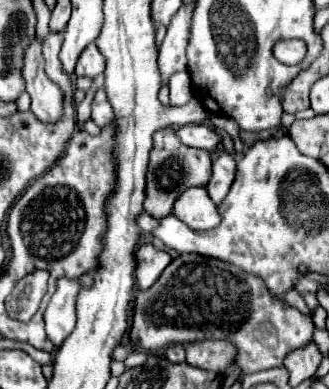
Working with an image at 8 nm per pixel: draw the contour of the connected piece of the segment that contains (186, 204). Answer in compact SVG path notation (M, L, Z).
M203 187L187 189L177 199L173 213L195 231L207 231L221 223L217 205L211 201L211 197Z

